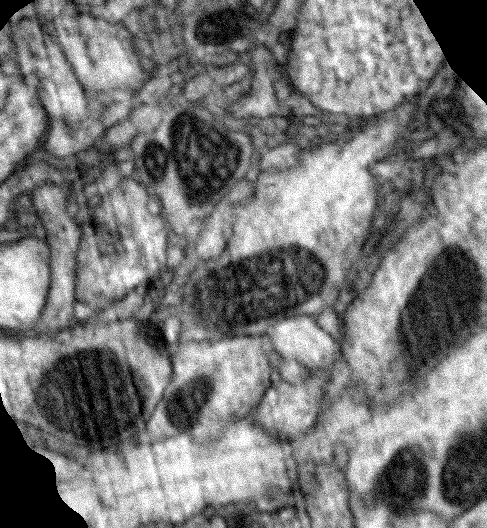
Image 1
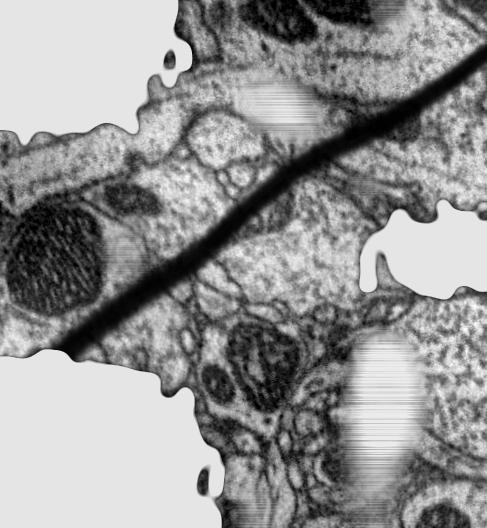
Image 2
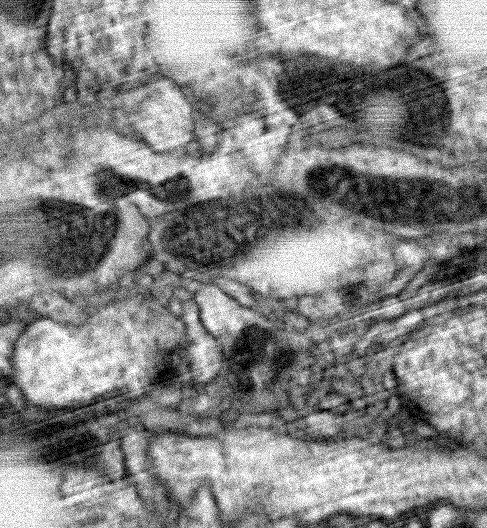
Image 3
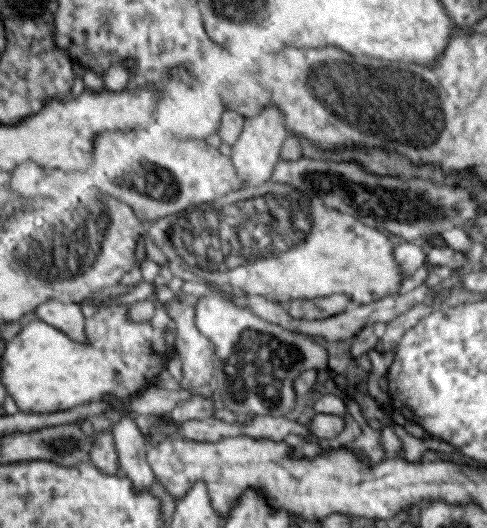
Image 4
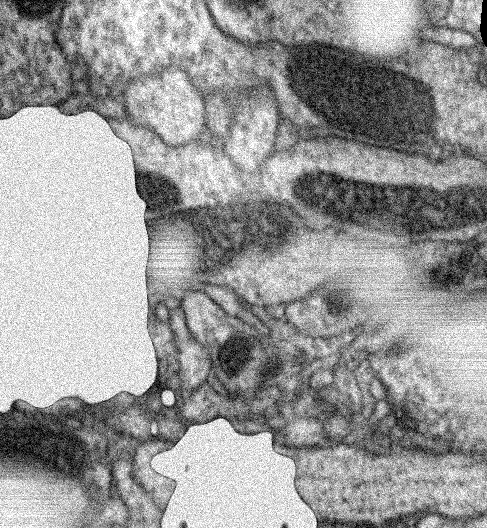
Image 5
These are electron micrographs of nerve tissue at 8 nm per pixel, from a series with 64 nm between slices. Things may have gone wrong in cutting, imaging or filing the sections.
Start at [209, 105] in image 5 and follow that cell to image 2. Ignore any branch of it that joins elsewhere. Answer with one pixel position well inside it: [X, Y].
[242, 175]

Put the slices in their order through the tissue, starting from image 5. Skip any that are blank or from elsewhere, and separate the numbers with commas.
5, 3, 4, 1, 2

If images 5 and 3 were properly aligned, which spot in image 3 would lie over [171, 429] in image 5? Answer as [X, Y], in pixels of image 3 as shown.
[184, 421]

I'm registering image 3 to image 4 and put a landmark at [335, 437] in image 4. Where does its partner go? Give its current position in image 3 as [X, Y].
[341, 435]

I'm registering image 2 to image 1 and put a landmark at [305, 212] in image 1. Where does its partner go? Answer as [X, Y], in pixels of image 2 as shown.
[311, 254]

